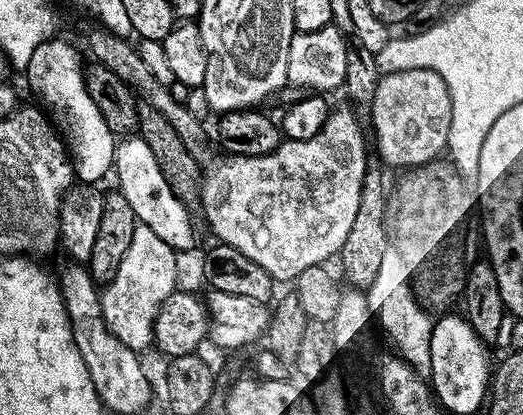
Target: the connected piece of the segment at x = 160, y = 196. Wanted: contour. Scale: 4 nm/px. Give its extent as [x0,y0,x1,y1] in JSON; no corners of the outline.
[112,135,194,251]

